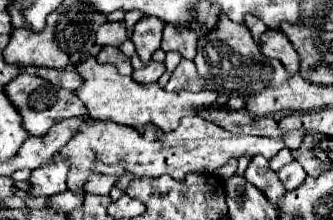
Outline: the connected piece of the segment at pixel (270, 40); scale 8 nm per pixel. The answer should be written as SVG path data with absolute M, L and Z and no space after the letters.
M267 29L261 39L263 39L263 45L261 45L261 53L263 55L279 59L291 75L299 73L299 55L293 49L291 41L281 31Z

